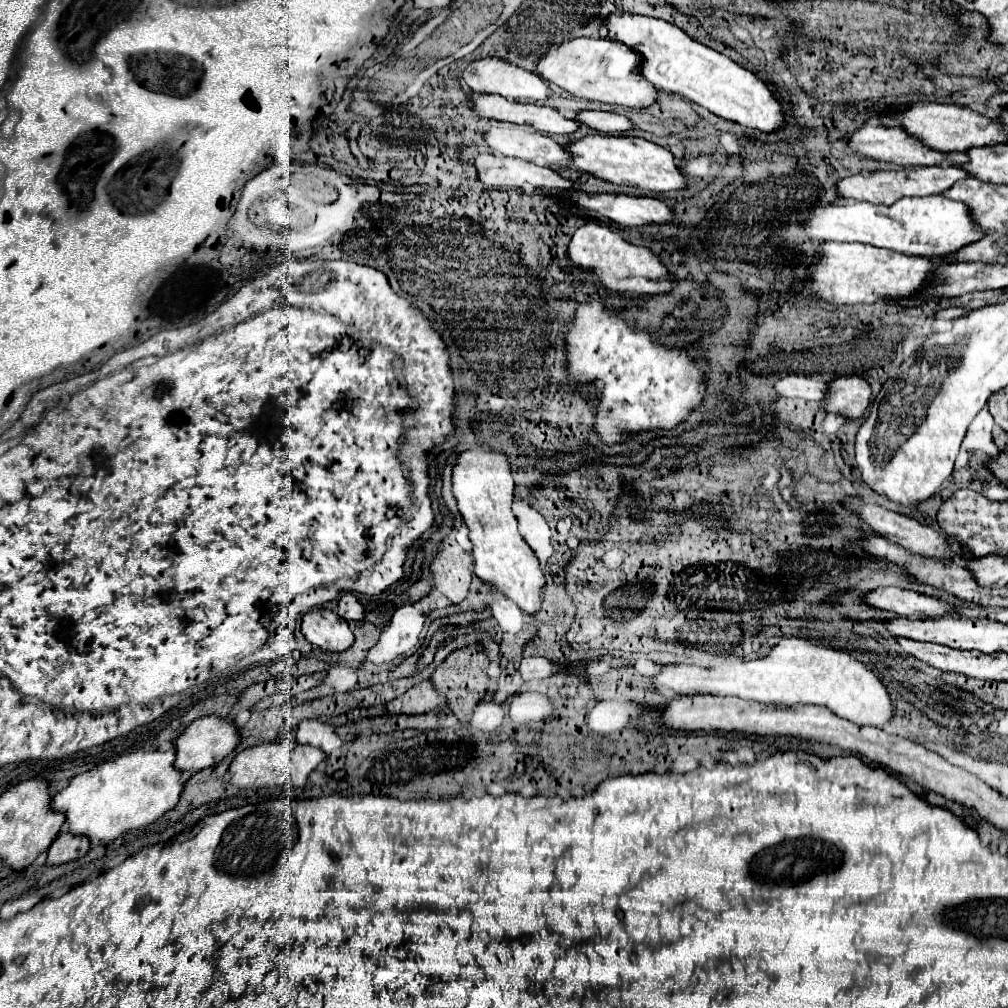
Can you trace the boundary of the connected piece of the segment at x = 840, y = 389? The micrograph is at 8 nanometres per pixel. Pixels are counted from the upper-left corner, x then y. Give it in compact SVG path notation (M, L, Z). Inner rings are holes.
M837 377L823 403L827 413L841 413L849 419L859 419L871 401L871 385L861 377Z

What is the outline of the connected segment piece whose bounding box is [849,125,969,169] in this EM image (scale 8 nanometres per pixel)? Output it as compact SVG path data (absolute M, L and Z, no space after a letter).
M863 125L857 129L857 133L853 135L853 139L849 141L849 145L859 151L861 155L881 161L885 167L897 169L897 167L925 167L925 165L959 165L965 163L965 159L969 159L965 153L959 151L933 151L931 147L925 147L925 143L917 141L917 137L909 135L907 131L903 131L901 127L875 127L875 125Z

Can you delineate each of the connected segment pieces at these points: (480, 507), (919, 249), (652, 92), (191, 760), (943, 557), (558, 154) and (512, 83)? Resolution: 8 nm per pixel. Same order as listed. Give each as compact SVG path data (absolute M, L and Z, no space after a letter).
M473 447L457 459L453 469L453 493L459 513L469 527L469 539L473 541L475 575L511 599L525 615L533 617L541 609L541 589L545 585L545 577L533 549L517 531L517 519L511 513L513 489L515 483L511 467L503 453Z
M945 195L905 197L893 205L873 205L857 201L839 201L837 205L817 207L813 217L805 223L807 235L821 241L857 241L903 255L921 255L941 259L959 249L977 243L987 235L985 229L973 219L971 209Z
M579 37L551 47L539 61L537 71L547 83L589 101L613 103L625 109L645 109L655 105L659 99L659 89L641 75L641 55L611 39Z
M209 715L209 717L197 719L175 741L175 745L177 745L175 767L179 771L201 771L201 769L207 769L207 767L219 763L221 759L225 759L229 753L233 753L235 747L239 745L239 741L241 741L239 729L233 723L229 723L227 719L221 719L217 715Z
M849 497L847 503L849 503L849 507L851 507L853 511L857 511L857 515L859 515L865 523L871 525L873 531L879 531L879 535L883 535L885 539L889 539L889 541L893 541L893 543L905 547L907 551L911 551L911 553L915 553L915 555L921 555L921 557L933 559L933 561L953 561L953 559L961 557L963 551L965 551L965 547L963 547L957 539L947 537L947 535L939 533L937 529L933 529L933 527L929 527L929 525L923 525L923 523L911 519L911 517L899 515L899 513L895 513L895 511L889 511L889 509L883 509L883 507L877 507L877 505L869 505L869 503L865 503L863 499L859 499L859 497Z
M493 127L485 135L485 141L497 155L525 159L551 169L571 165L571 155L549 135L539 131L525 131L521 127Z
M493 57L471 63L463 71L463 81L475 93L495 93L511 101L547 101L553 97L553 89L539 75Z

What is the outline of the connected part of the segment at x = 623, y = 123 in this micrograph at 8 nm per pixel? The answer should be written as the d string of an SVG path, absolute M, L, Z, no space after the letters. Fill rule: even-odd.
M581 111L577 115L577 119L583 125L589 125L591 129L603 131L603 133L627 133L631 129L635 129L633 121L625 115L613 113L613 111Z

